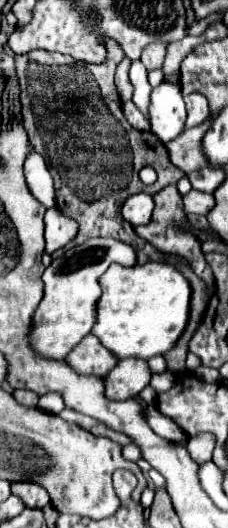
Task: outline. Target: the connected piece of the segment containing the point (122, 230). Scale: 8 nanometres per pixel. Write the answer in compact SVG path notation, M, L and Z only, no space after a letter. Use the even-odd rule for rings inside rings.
M104 42L106 60L102 64L86 64L64 54L34 50L24 56L16 56L16 76L20 82L20 102L22 102L22 118L30 138L30 144L38 154L44 156L48 170L54 178L56 188L56 206L64 216L76 220L80 224L78 238L74 244L82 244L88 238L104 236L116 238L120 242L128 242L136 250L138 262L160 260L174 264L189 280L192 289L190 314L184 334L180 342L164 358L168 360L168 368L178 372L186 372L186 354L188 344L200 326L209 301L205 283L190 270L188 262L180 256L160 254L156 248L146 244L136 232L134 226L120 216L120 204L136 192L160 192L168 184L176 184L182 176L186 176L180 168L170 162L166 146L152 132L140 132L132 128L120 108L120 96L114 86L114 70L118 62L124 58L124 50L116 46L116 42ZM78 118L88 118L84 124ZM144 166L152 166L158 172L156 184L152 188L144 186L138 178L138 172Z

